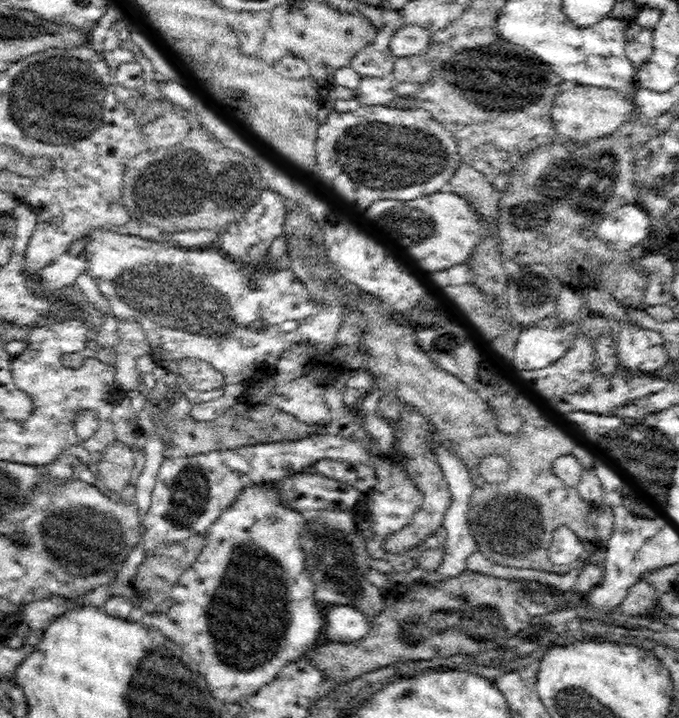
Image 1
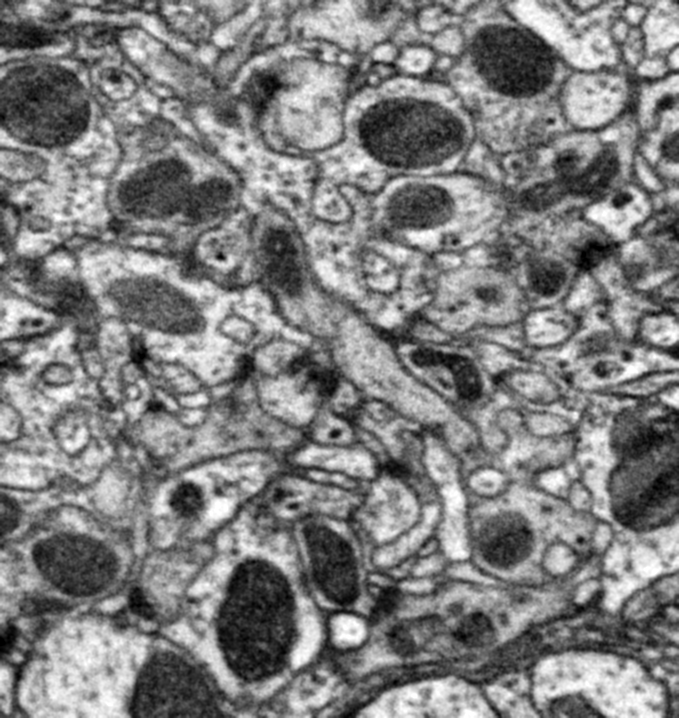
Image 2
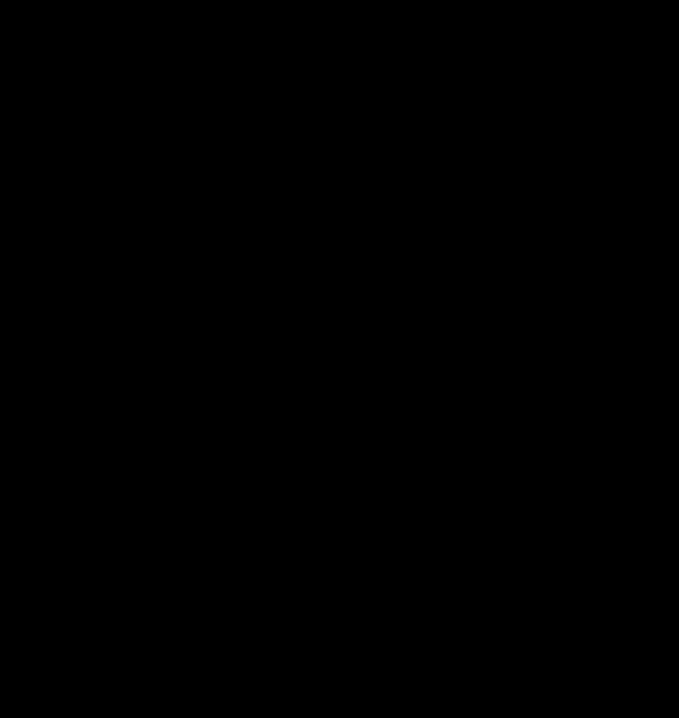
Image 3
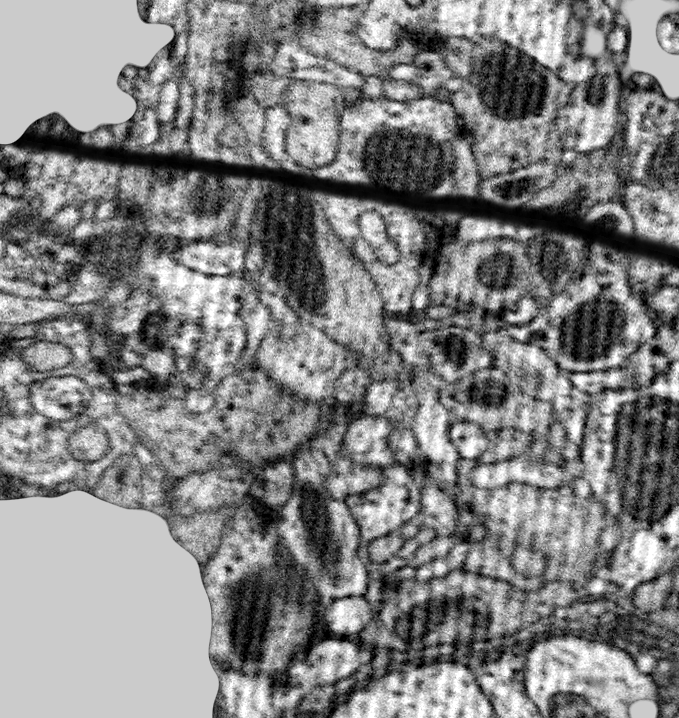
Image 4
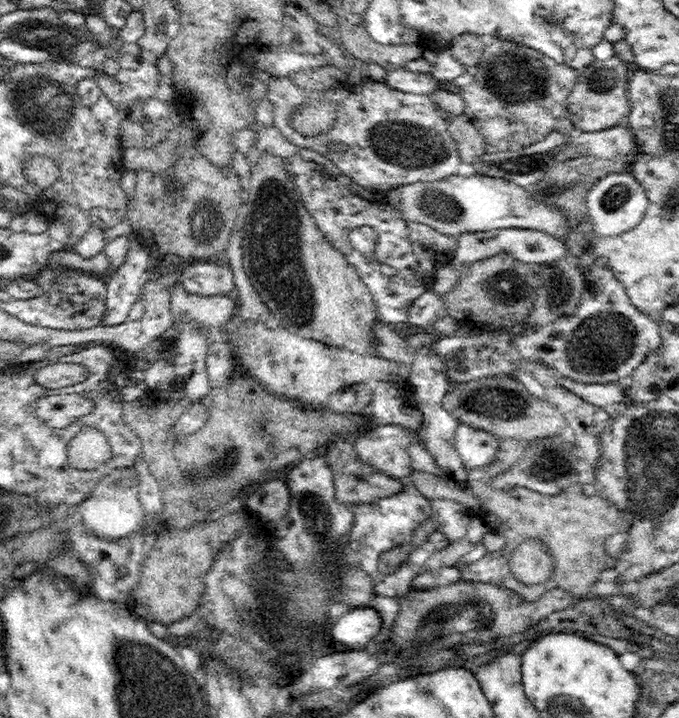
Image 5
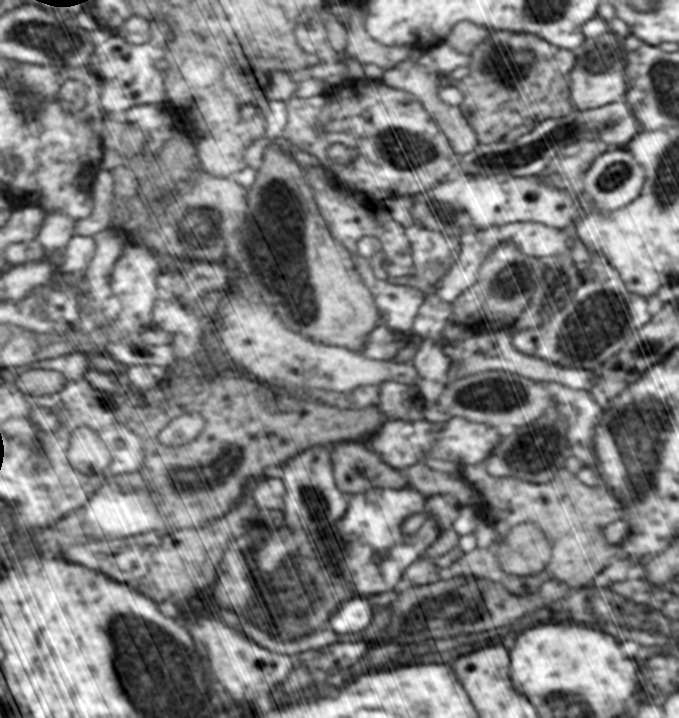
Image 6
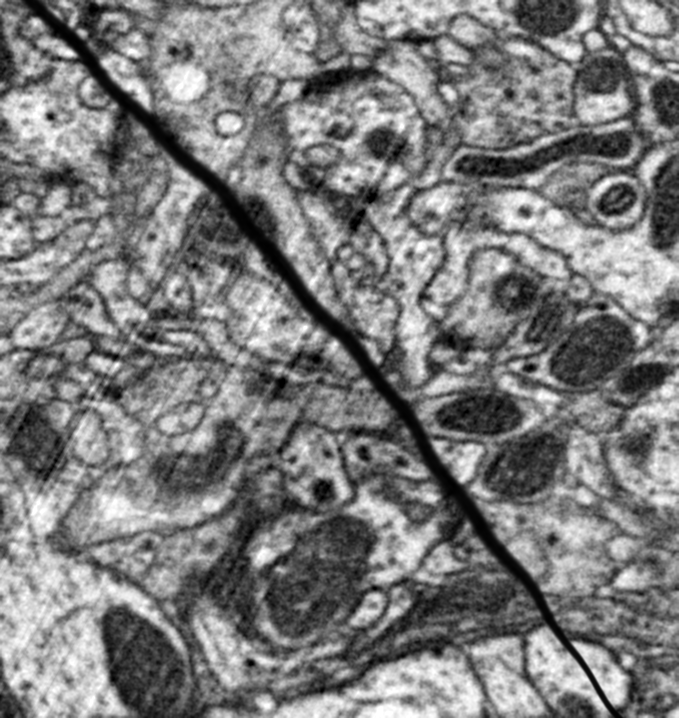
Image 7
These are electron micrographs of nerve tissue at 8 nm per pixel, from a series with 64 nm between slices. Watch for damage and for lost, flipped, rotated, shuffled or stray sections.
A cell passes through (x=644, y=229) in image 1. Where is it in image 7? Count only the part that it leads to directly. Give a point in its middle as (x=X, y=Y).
(x=617, y=202)

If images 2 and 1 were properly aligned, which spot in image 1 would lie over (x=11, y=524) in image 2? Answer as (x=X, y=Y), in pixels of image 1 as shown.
(x=17, y=500)

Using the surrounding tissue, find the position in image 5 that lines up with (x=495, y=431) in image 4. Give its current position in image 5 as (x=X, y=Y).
(x=505, y=440)

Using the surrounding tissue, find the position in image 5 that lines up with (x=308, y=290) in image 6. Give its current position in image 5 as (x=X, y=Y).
(x=303, y=288)

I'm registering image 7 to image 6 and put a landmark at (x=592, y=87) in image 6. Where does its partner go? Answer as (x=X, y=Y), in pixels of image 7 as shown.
(x=593, y=104)

